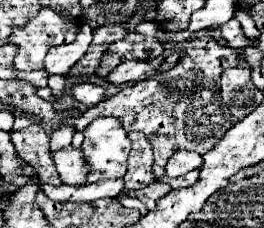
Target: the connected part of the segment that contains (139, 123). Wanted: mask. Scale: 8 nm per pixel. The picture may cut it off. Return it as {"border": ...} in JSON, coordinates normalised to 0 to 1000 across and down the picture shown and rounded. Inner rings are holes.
{"border":[[[788,149],[712,175],[697,237],[705,246],[682,254],[659,298],[477,377],[447,412],[333,474],[303,518],[288,518],[288,570],[311,579],[356,518],[424,509],[462,535],[477,579],[545,579],[583,649],[591,781],[621,772],[629,702],[674,658],[727,658],[750,675],[795,667],[833,596],[879,561],[879,500],[833,439],[833,333],[856,298],[909,281],[909,237]]]}

